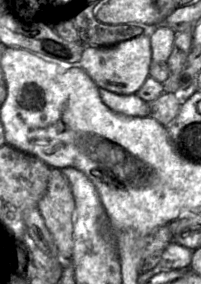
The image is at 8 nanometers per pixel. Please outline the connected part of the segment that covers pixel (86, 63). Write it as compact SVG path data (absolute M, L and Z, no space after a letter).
M146 34L120 42L108 47L86 46L79 66L85 70L99 88L108 91L131 95L136 94L149 76L152 63L151 40Z

